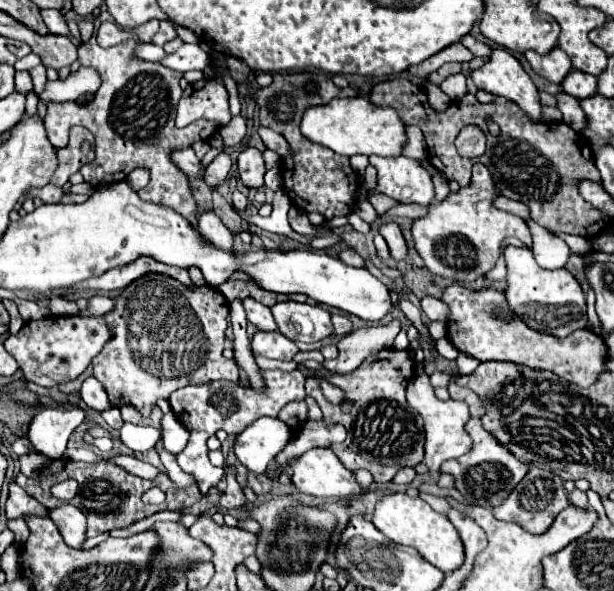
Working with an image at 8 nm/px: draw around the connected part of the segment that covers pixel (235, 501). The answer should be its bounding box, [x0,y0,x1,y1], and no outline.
[220,467,248,509]

